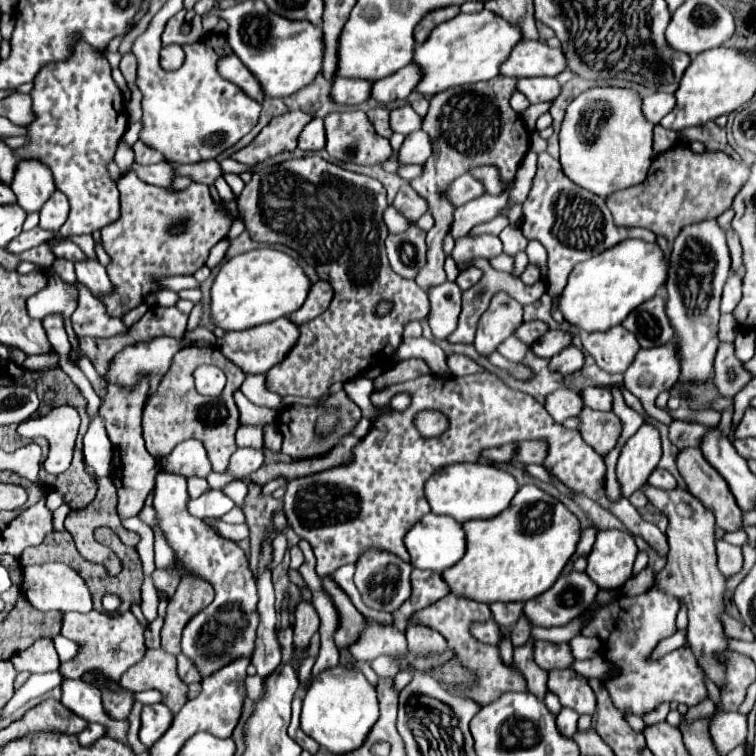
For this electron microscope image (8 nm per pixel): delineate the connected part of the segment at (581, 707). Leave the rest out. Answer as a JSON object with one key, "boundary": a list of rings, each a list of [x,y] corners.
{"boundary":[[[573,668],[567,670],[551,670],[549,672],[549,690],[555,692],[561,700],[561,706],[575,708],[579,714],[593,714],[595,712],[595,694],[581,674]]]}

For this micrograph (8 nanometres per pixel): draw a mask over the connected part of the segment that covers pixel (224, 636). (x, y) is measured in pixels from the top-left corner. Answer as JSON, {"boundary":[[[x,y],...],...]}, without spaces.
{"boundary":[[[167,472],[157,474],[155,484],[155,520],[159,530],[165,534],[169,548],[175,554],[175,564],[167,571],[174,576],[183,577],[194,574],[207,580],[214,588],[213,602],[201,610],[183,630],[181,648],[183,654],[189,656],[203,676],[223,668],[235,660],[235,656],[251,656],[251,644],[255,640],[255,628],[259,624],[257,614],[257,586],[255,576],[249,568],[249,560],[239,548],[237,542],[221,538],[215,530],[211,530],[203,520],[195,518],[187,510],[189,494],[187,482],[183,476],[171,476]]]}

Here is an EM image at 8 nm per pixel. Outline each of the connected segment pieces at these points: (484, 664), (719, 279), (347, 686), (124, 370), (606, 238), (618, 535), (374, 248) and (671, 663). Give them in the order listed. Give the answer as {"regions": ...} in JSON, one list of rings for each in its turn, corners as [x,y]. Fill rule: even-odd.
{"regions":[[[[453,594],[443,596],[441,600],[437,600],[429,608],[423,608],[423,610],[415,612],[409,618],[411,624],[421,624],[421,626],[427,626],[427,628],[437,630],[447,640],[447,646],[453,652],[453,656],[459,658],[459,664],[463,664],[463,668],[467,668],[469,672],[475,674],[473,684],[465,692],[467,692],[467,698],[469,700],[473,700],[473,702],[477,702],[481,706],[483,704],[489,704],[491,700],[497,700],[507,690],[515,690],[515,692],[525,692],[527,690],[525,676],[517,668],[507,666],[501,660],[499,648],[497,646],[483,644],[483,642],[479,642],[471,634],[473,622],[487,622],[491,618],[493,618],[493,614],[491,614],[491,610],[489,610],[487,604],[479,604],[479,602],[467,600],[467,598],[461,598],[461,596],[453,596]]],[[[703,220],[683,228],[673,242],[671,264],[667,274],[667,316],[675,330],[679,352],[683,352],[683,378],[679,382],[703,382],[709,378],[713,358],[719,346],[717,322],[721,290],[731,268],[729,248],[725,244],[725,232],[717,220]]],[[[329,668],[313,678],[301,712],[301,728],[315,742],[333,754],[343,754],[359,748],[367,738],[367,732],[379,718],[375,688],[365,680],[359,670],[353,668]]],[[[157,338],[151,342],[137,342],[119,352],[109,368],[109,380],[121,386],[133,386],[143,374],[149,374],[149,394],[159,386],[159,380],[171,366],[171,358],[179,350],[179,340]]],[[[547,152],[539,154],[537,174],[533,178],[531,192],[523,204],[523,222],[521,230],[525,238],[539,240],[549,254],[549,294],[555,298],[563,292],[567,284],[567,276],[575,268],[575,264],[589,260],[607,248],[617,246],[623,240],[639,238],[651,244],[657,244],[657,236],[647,232],[645,228],[615,228],[611,212],[605,206],[605,200],[575,186],[561,170],[561,164],[551,158]]],[[[601,530],[587,556],[585,574],[601,590],[621,588],[631,578],[637,552],[637,544],[629,532]]],[[[307,156],[307,158],[293,158],[279,164],[265,164],[257,166],[249,184],[245,184],[243,192],[237,196],[239,216],[249,232],[251,240],[263,244],[283,244],[297,250],[297,254],[305,262],[315,264],[315,272],[319,278],[327,280],[333,288],[333,300],[329,308],[299,326],[299,340],[287,352],[287,356],[275,364],[265,374],[267,390],[279,396],[297,396],[297,398],[315,398],[329,390],[335,382],[347,382],[359,376],[363,370],[373,366],[383,366],[387,360],[387,346],[389,358],[397,352],[401,344],[403,324],[407,320],[421,320],[429,312],[427,294],[415,284],[415,280],[405,280],[389,266],[385,254],[385,238],[389,230],[383,222],[383,212],[387,208],[385,188],[379,180],[343,170],[321,156]],[[381,300],[391,300],[393,308],[383,318],[377,316],[377,306]]],[[[649,588],[641,596],[633,596],[633,598],[619,596],[611,604],[597,608],[595,618],[581,630],[581,634],[585,634],[585,636],[597,636],[603,642],[603,646],[605,646],[605,658],[621,668],[619,676],[603,680],[605,686],[607,686],[607,690],[609,690],[609,696],[611,696],[613,704],[621,712],[631,710],[633,714],[641,716],[643,712],[655,708],[661,702],[677,702],[677,704],[685,702],[687,706],[691,706],[691,704],[701,702],[707,696],[707,688],[705,688],[705,682],[703,682],[703,672],[697,666],[697,660],[695,660],[691,648],[679,648],[679,650],[673,650],[673,652],[665,654],[657,662],[649,662],[649,654],[657,646],[657,642],[663,640],[663,638],[667,638],[667,636],[671,636],[677,630],[675,628],[675,616],[677,616],[677,612],[679,612],[679,600],[677,598],[667,596],[667,594],[659,592],[657,588]]]]}

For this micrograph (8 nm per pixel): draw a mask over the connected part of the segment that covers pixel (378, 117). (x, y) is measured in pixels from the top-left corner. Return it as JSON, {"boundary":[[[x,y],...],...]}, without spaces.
{"boundary":[[[373,108],[373,110],[369,110],[369,120],[373,122],[375,130],[377,130],[381,136],[391,138],[393,130],[391,130],[391,126],[389,126],[389,110],[385,110],[385,108]]]}

